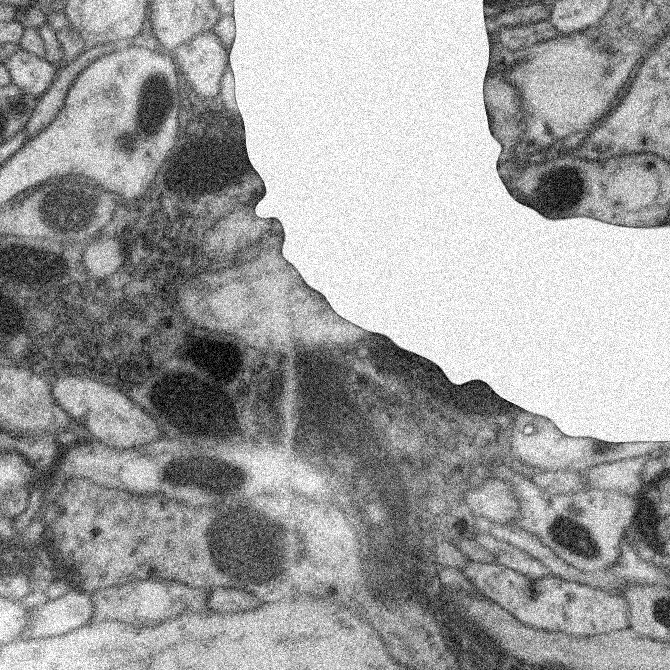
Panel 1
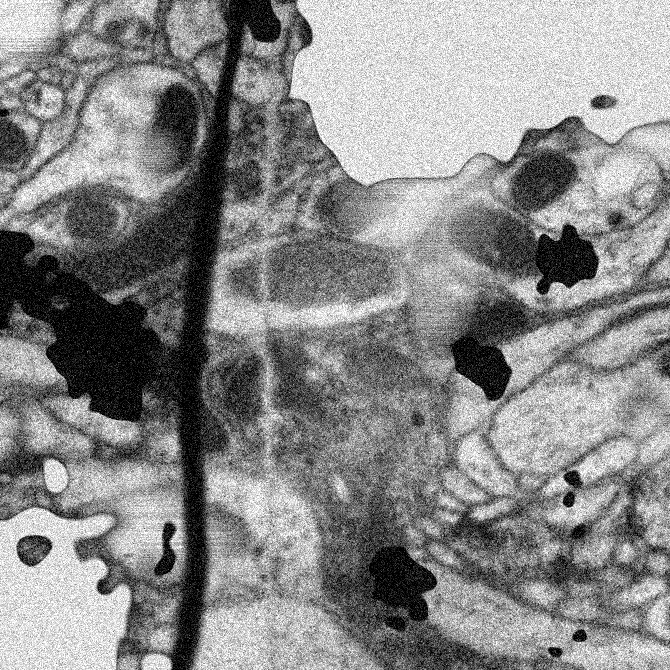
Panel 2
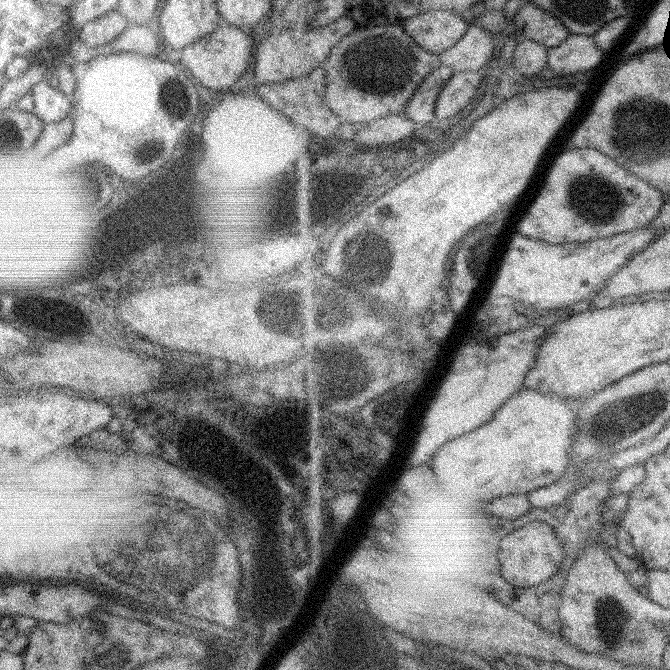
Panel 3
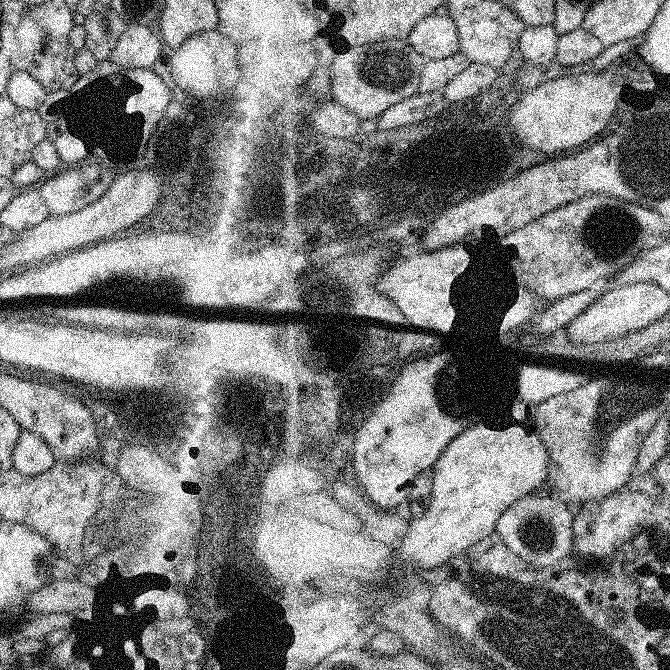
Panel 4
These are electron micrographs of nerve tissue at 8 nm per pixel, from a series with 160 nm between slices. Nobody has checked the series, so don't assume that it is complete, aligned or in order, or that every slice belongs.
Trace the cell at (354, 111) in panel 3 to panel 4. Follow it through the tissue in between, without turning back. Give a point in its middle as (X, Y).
(370, 79)

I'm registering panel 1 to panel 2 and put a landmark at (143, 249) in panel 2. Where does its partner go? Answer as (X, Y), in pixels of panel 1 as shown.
(115, 233)

